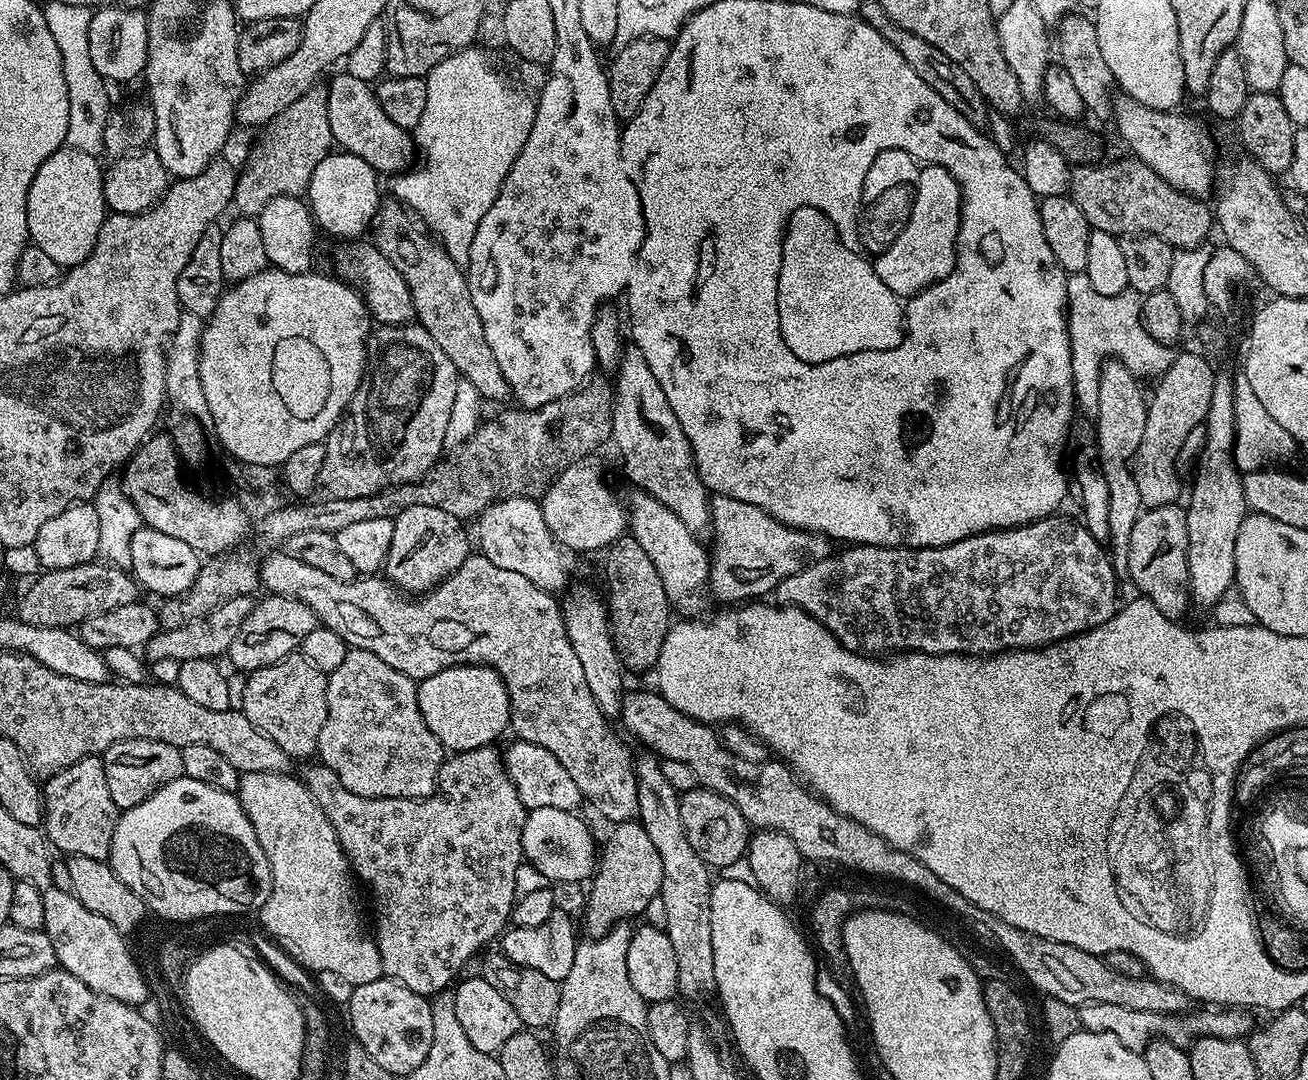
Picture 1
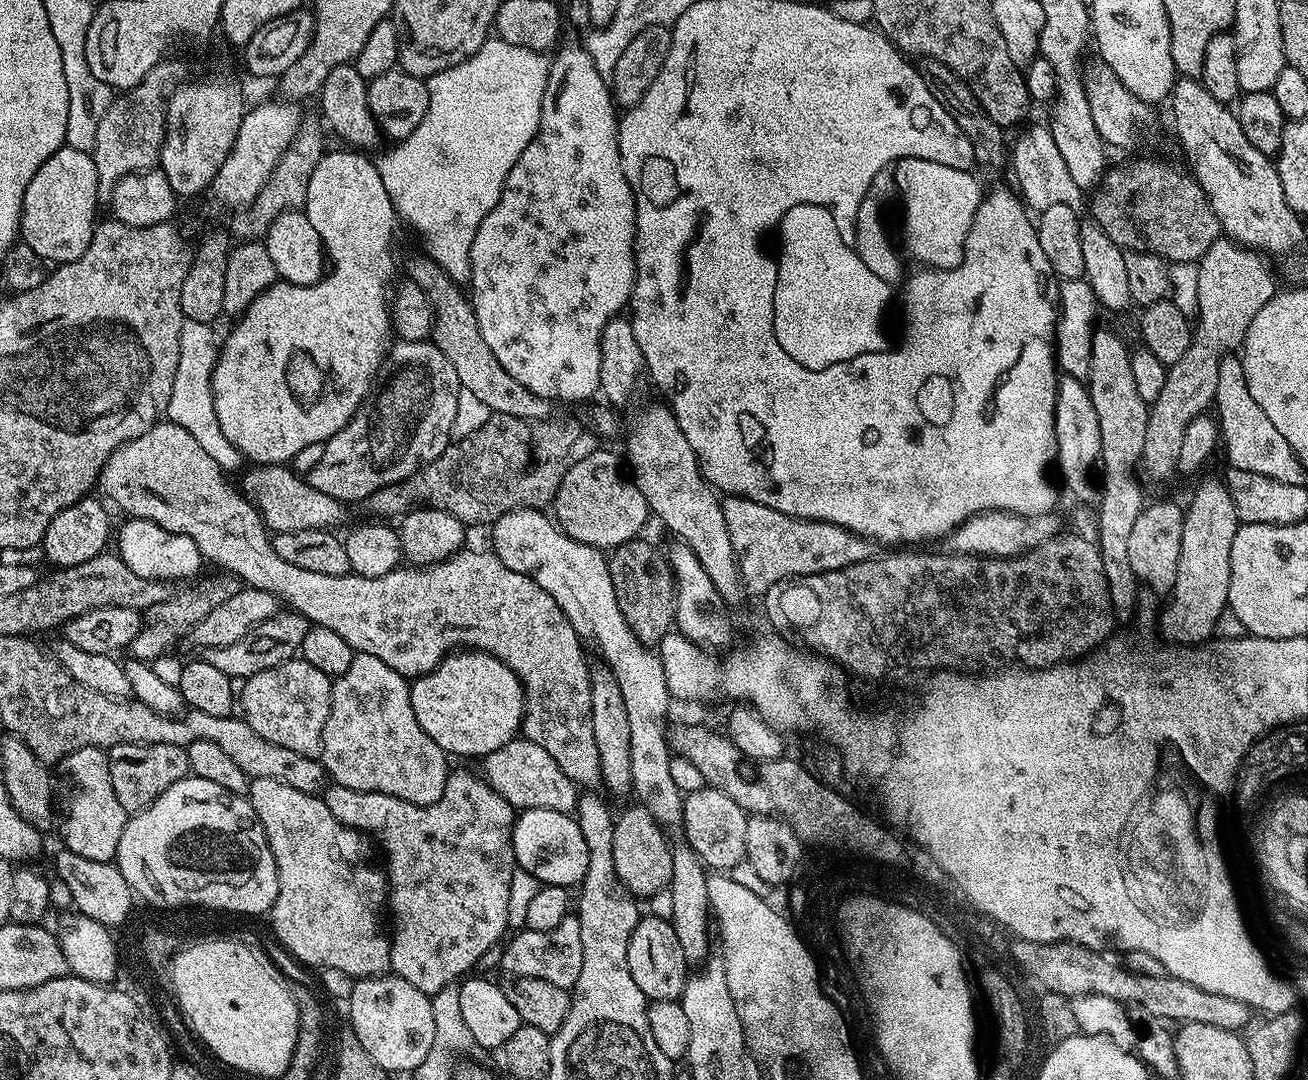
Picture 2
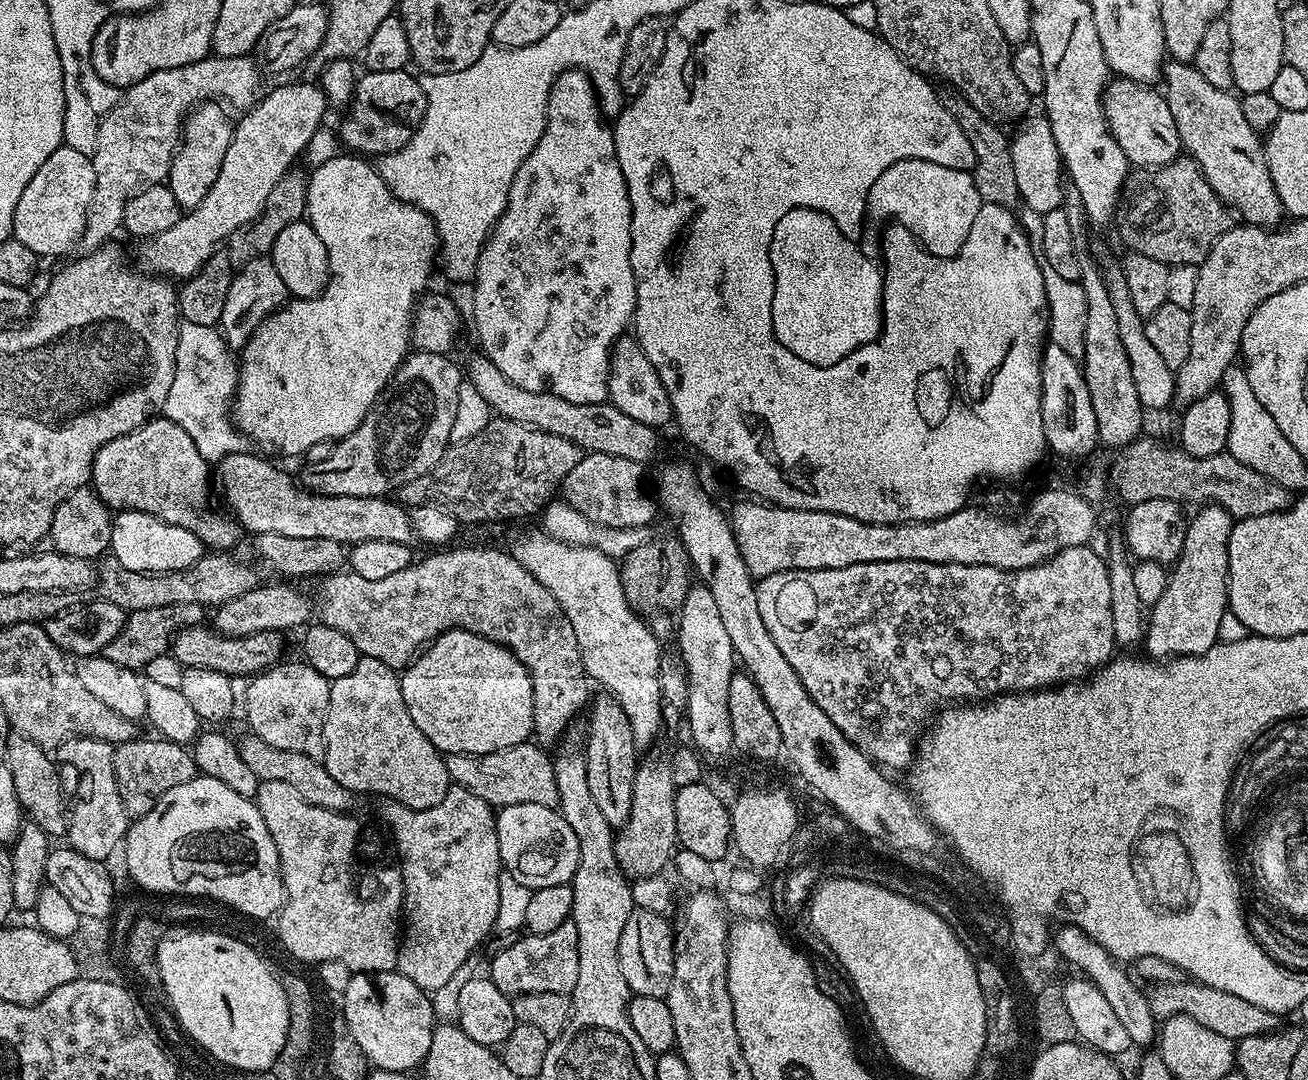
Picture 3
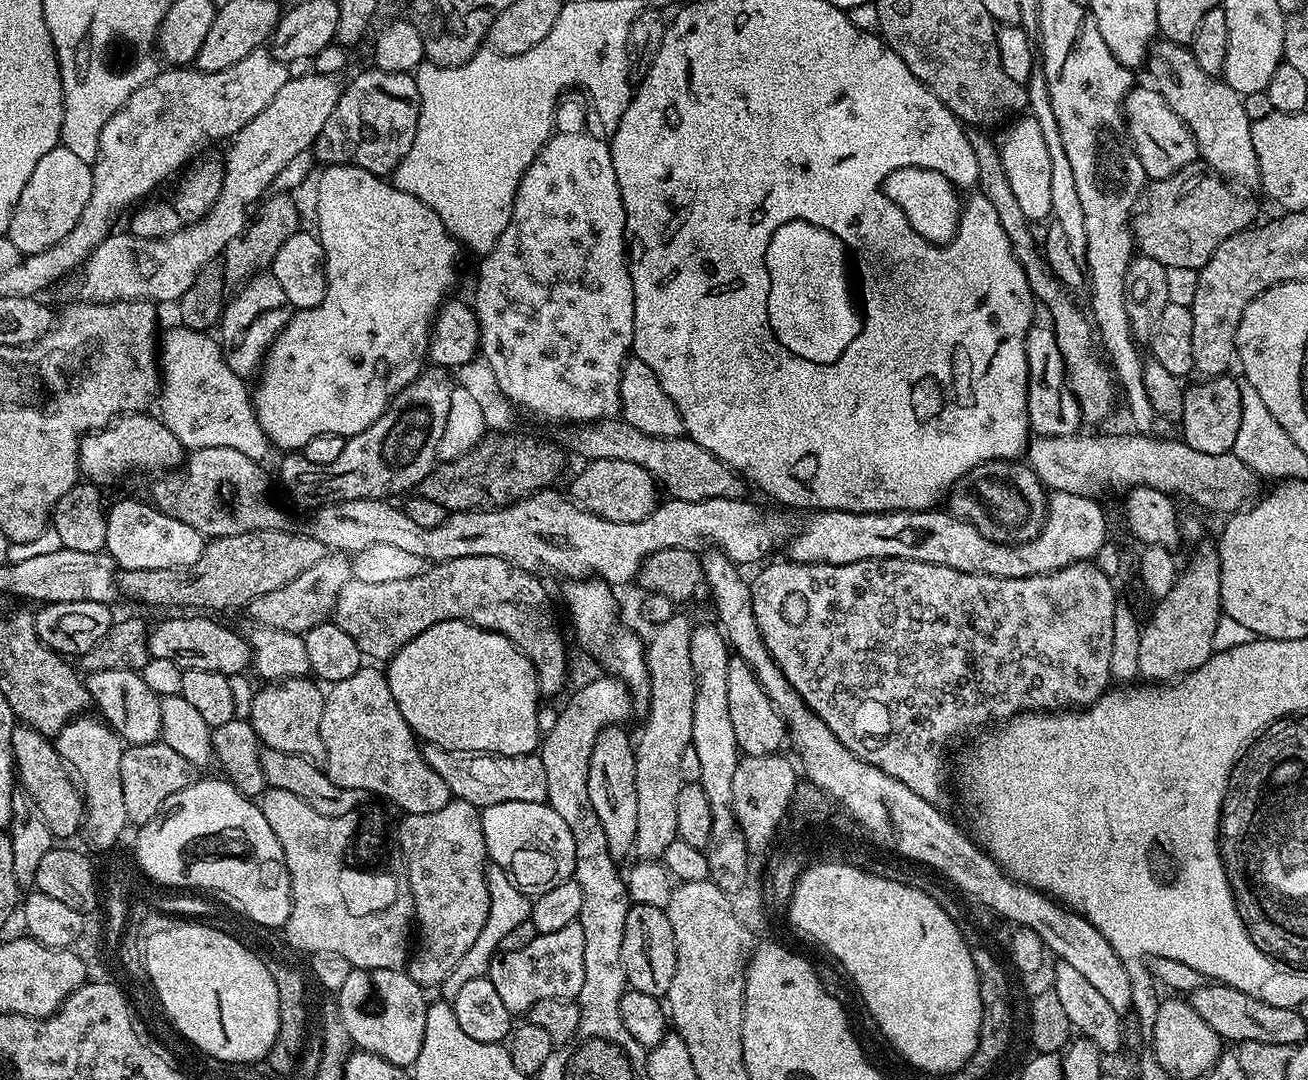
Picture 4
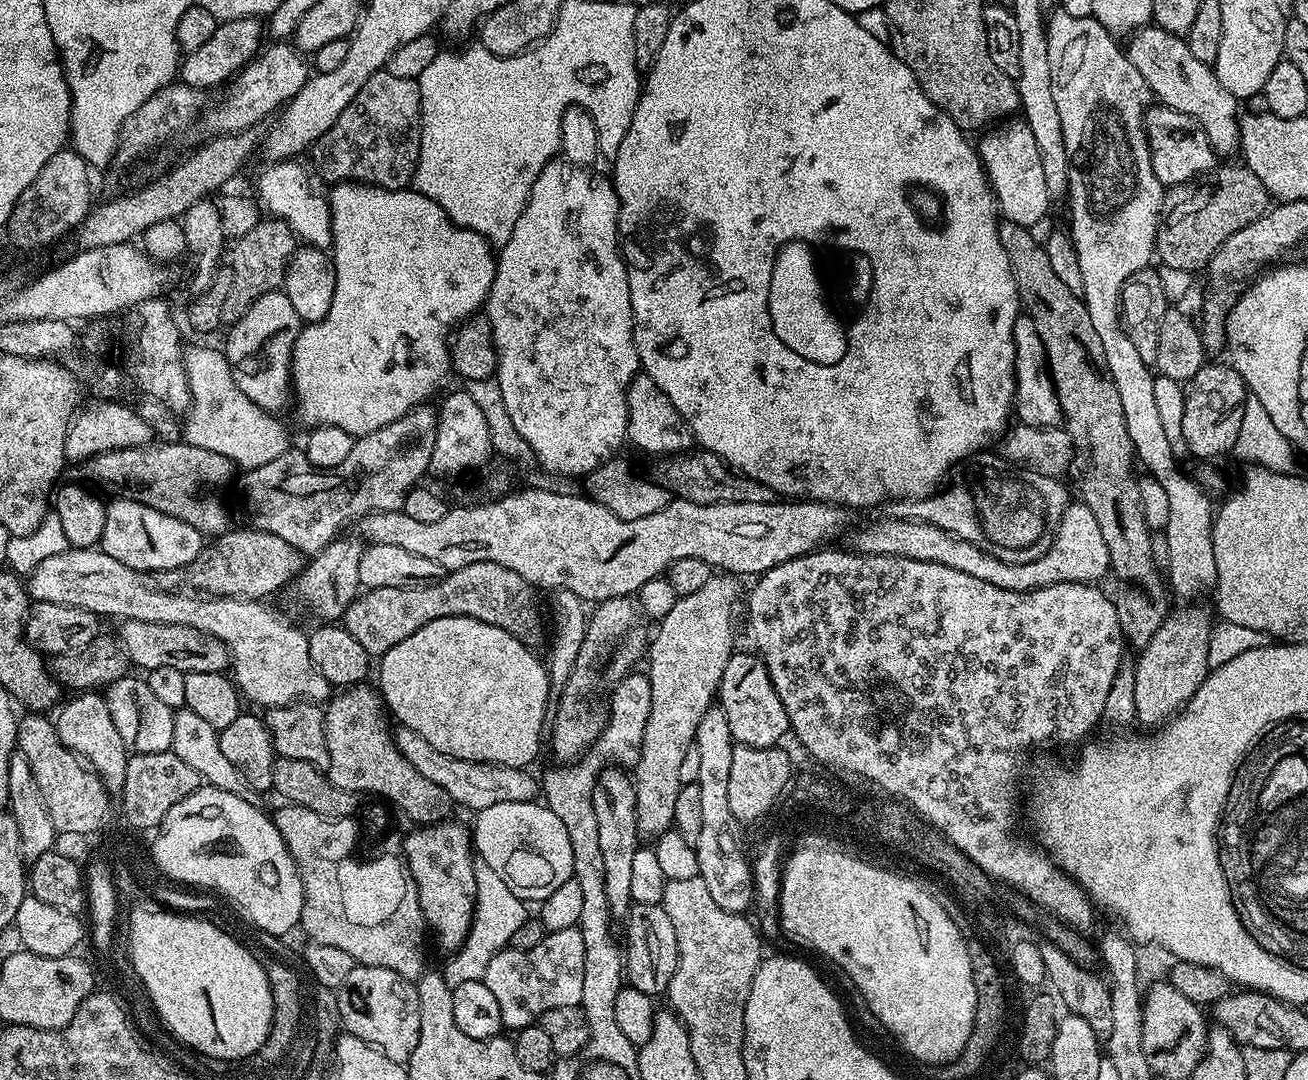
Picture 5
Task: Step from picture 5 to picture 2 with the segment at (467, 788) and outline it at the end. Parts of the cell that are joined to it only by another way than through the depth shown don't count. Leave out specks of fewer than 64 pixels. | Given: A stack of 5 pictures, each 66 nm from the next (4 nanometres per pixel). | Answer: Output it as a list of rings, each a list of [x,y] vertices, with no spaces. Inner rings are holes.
[[[517,738],[506,742],[498,750],[483,757],[484,772],[482,778],[495,792],[502,794],[506,802],[512,804],[513,809],[541,808],[542,810],[558,810],[571,813],[575,809],[578,799],[577,785],[572,779],[542,750],[542,746],[534,746],[534,742]]]

